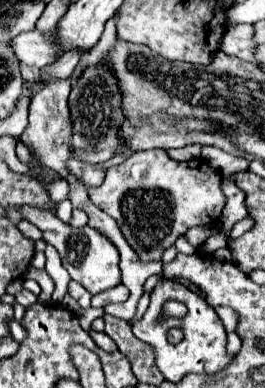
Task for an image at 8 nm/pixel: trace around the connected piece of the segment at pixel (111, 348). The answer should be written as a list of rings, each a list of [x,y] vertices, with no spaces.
[[[90,330],[90,336],[92,336],[92,340],[104,350],[104,352],[116,352],[118,348],[116,348],[116,344],[114,344],[114,340],[110,338],[110,336],[106,336],[104,332],[102,334],[98,334],[98,332],[94,332],[94,330]]]

